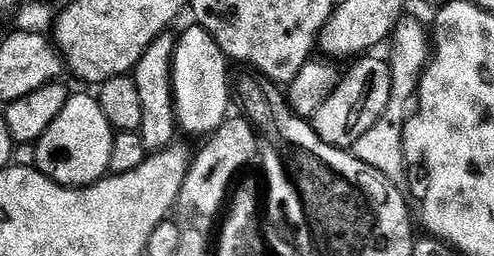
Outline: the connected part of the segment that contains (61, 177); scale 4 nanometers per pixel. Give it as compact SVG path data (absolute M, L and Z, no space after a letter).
M70 94L69 100L63 105L59 117L51 121L51 125L43 133L43 137L38 139L35 144L37 150L36 170L42 171L48 179L61 184L63 187L90 187L92 183L98 183L106 178L111 161L111 145L115 132L113 126L107 121L103 109L97 104L96 98L90 95Z

